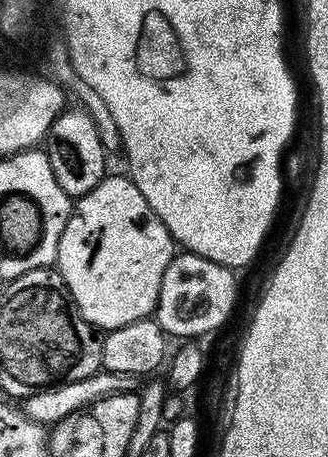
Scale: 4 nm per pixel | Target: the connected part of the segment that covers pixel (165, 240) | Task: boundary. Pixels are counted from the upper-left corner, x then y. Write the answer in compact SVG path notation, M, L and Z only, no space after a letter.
M104 176L103 181L93 187L93 191L74 202L71 218L69 223L65 223L65 231L61 235L57 258L57 271L63 276L63 284L75 308L88 325L99 331L125 327L154 314L165 267L169 267L177 252L177 245L170 231L165 227L165 223L161 223L149 203L145 203L145 195L137 191L130 176L111 176Z

